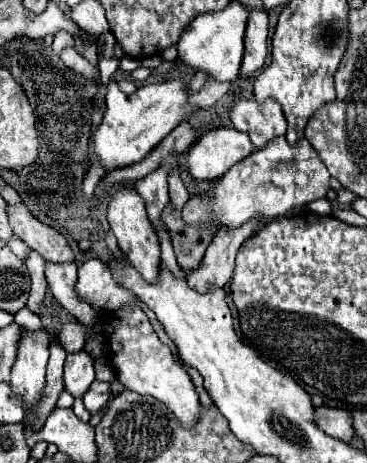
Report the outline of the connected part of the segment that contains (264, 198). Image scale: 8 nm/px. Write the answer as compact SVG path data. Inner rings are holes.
M277 137L265 149L253 151L253 155L227 169L211 191L189 197L181 217L187 225L201 227L215 237L219 231L237 229L251 219L285 217L295 207L323 199L329 191L329 179L331 175L325 163L307 139L299 139L291 147L285 137Z

